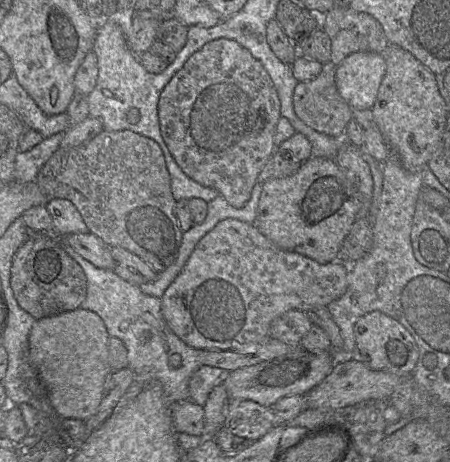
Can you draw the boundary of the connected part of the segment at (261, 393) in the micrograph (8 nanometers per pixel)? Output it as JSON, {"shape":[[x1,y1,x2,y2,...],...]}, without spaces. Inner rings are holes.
{"shape":[[299,347,270,361,228,372,222,383,230,401,251,400,271,407,283,397,306,395,330,373,334,364,335,356,332,350,311,353]]}

